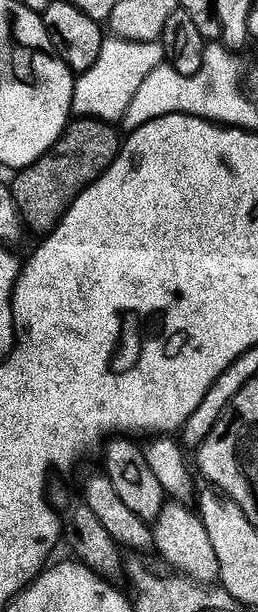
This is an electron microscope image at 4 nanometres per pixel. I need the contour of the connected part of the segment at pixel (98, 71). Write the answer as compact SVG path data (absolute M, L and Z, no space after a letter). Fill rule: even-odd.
M104 38L101 53L97 53L97 61L93 61L89 69L78 72L71 94L72 112L79 117L122 120L129 101L133 101L133 93L137 93L141 86L141 81L145 81L145 76L153 73L153 69L157 69L164 59L162 42Z

